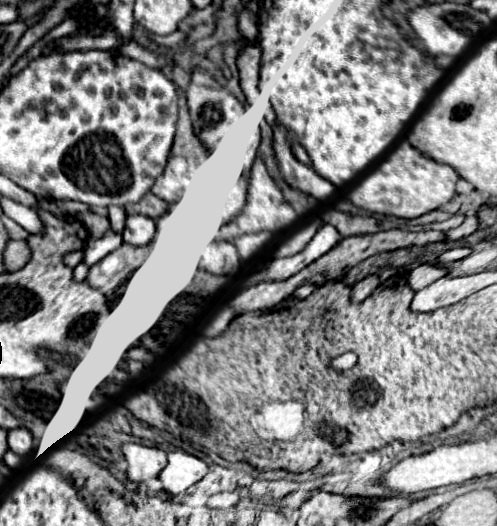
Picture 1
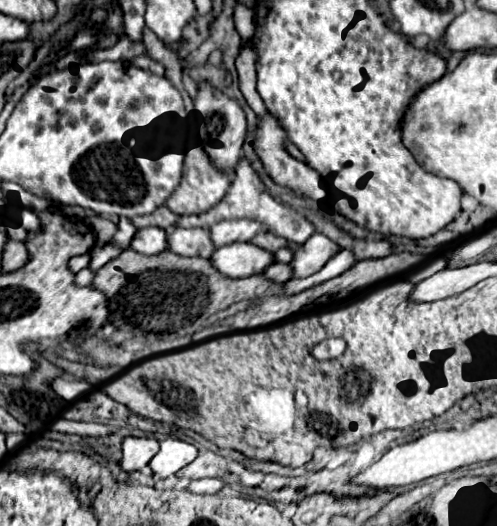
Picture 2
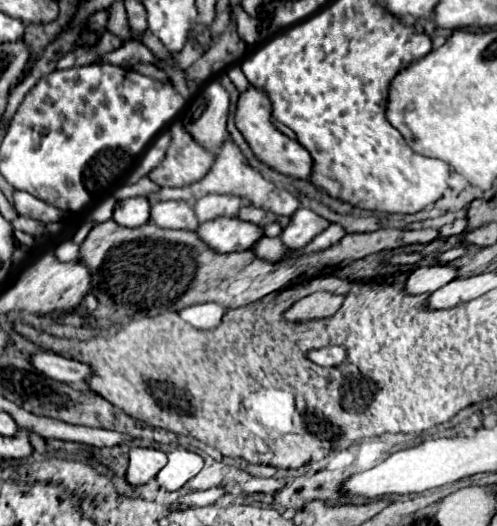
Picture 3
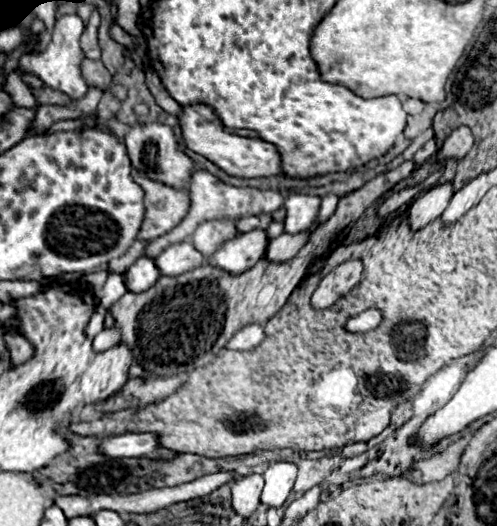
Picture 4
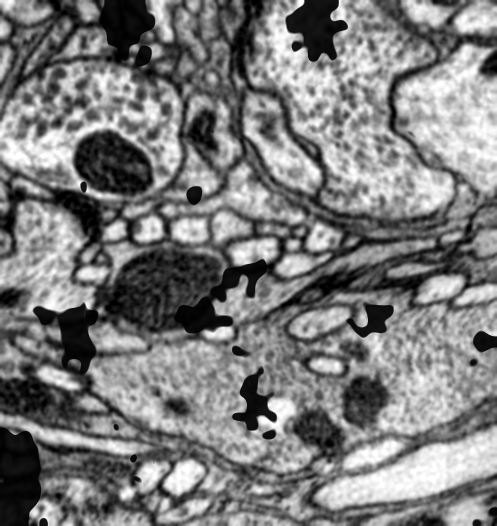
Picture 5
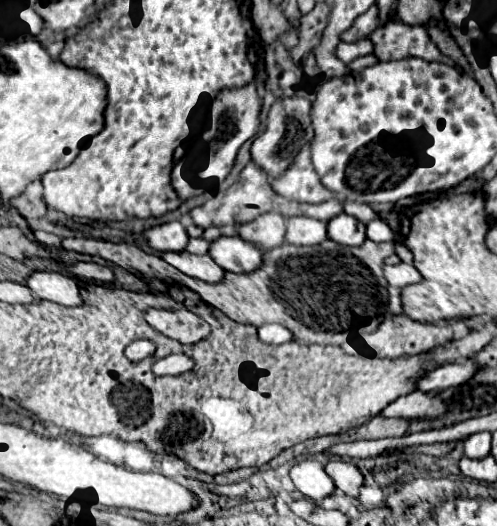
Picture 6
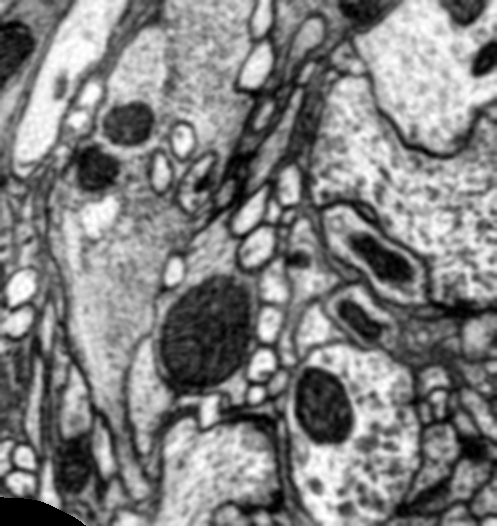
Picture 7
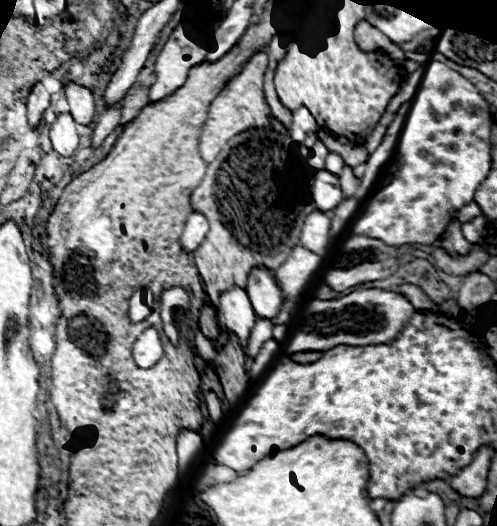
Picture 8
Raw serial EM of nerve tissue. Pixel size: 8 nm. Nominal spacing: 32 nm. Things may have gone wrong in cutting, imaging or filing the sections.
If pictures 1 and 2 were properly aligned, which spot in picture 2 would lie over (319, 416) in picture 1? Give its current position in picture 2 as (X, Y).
(310, 407)

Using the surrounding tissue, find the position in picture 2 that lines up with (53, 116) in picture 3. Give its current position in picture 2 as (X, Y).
(50, 114)

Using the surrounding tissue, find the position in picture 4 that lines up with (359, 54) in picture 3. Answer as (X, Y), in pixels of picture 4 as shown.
(273, 34)

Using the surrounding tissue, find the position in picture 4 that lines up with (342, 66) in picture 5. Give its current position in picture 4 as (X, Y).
(251, 45)

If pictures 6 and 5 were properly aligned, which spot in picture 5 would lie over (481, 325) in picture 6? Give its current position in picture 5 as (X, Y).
(15, 325)

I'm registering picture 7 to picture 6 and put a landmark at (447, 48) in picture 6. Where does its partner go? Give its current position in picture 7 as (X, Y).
(425, 497)

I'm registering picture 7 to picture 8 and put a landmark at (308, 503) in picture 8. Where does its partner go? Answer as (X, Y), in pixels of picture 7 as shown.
(429, 81)

